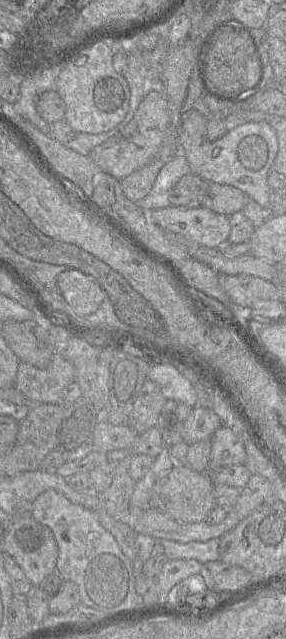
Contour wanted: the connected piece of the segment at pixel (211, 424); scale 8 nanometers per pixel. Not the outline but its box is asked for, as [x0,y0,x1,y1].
[181,406,220,446]

